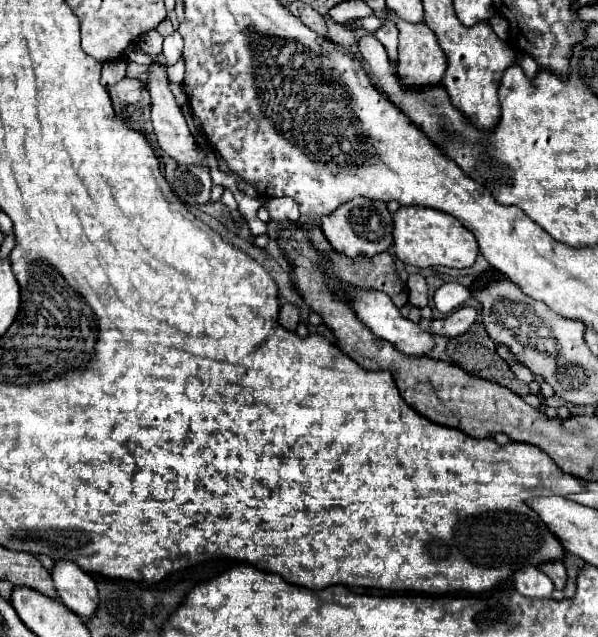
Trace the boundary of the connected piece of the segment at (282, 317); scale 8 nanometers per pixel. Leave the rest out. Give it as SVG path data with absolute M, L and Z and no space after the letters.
M283 305L279 311L279 323L281 323L281 327L295 331L295 327L299 323L299 309L295 305Z

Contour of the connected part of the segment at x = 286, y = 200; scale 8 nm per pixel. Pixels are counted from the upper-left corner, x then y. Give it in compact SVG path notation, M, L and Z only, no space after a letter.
M279 197L279 199L269 199L267 209L271 219L275 221L299 221L299 205L291 197Z

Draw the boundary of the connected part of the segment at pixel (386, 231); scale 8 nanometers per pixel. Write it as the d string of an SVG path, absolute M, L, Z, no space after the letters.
M355 197L339 205L329 217L323 217L321 227L337 253L343 253L347 257L373 257L387 251L393 243L393 217L387 211L385 201Z

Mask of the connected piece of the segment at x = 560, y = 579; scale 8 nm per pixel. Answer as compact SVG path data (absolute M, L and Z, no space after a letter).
M547 561L547 563L541 563L539 569L551 577L551 581L555 583L555 589L563 591L565 587L565 581L567 581L567 573L565 573L565 567L561 561Z

